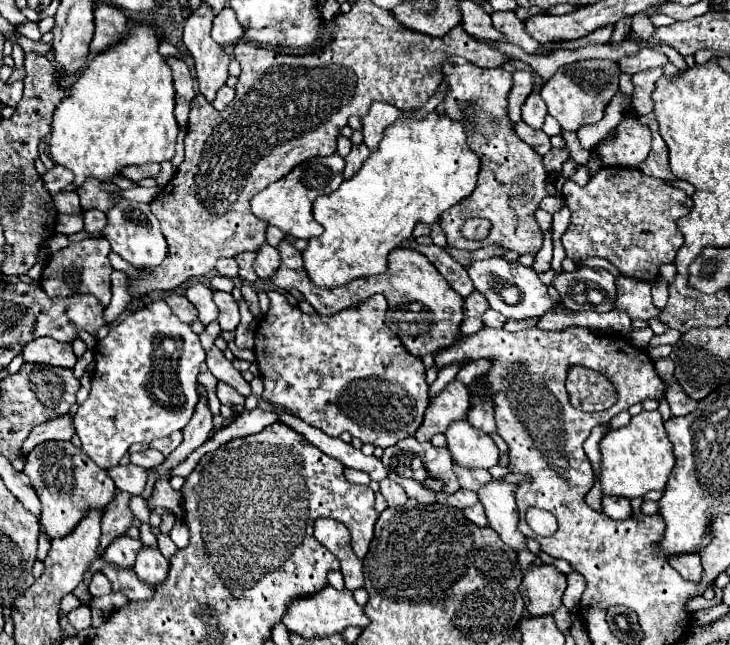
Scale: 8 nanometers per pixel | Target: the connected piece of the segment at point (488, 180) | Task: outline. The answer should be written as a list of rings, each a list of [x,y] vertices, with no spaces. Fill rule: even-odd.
[[[448,57],[442,65],[446,85],[446,97],[436,107],[436,113],[450,117],[464,125],[468,135],[470,149],[480,157],[480,177],[478,185],[460,205],[444,211],[440,217],[440,227],[448,237],[448,245],[456,249],[474,251],[482,245],[502,245],[506,249],[522,253],[538,253],[542,245],[542,231],[534,219],[534,211],[538,203],[546,197],[544,179],[546,173],[542,171],[542,157],[534,153],[530,145],[516,137],[514,127],[506,117],[506,97],[512,87],[512,73],[496,67],[496,69],[480,69],[478,65],[470,65],[468,61],[462,63],[454,57]],[[482,217],[492,223],[490,235],[484,241],[470,241],[462,235],[460,227],[464,221]]]

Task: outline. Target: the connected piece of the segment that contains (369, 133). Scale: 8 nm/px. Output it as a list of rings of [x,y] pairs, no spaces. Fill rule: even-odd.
[[[372,103],[370,113],[362,119],[364,145],[368,145],[370,151],[376,151],[380,139],[384,137],[384,131],[390,125],[394,125],[400,115],[402,115],[402,111],[388,105],[388,103]]]

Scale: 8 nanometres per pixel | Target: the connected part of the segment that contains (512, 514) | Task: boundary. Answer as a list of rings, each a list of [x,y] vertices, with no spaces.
[[[492,479],[478,493],[490,527],[508,543],[514,551],[526,549],[526,535],[518,529],[518,509],[514,503],[514,485]]]

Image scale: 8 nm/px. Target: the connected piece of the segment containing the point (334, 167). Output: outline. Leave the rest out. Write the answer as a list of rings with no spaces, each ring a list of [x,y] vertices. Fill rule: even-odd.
[[[336,153],[330,157],[312,157],[300,165],[296,165],[288,175],[278,179],[276,183],[268,185],[264,191],[252,197],[252,213],[266,221],[268,225],[274,225],[282,229],[286,235],[300,237],[300,239],[312,239],[322,233],[322,225],[314,221],[312,217],[312,203],[318,195],[328,195],[338,189],[338,185],[344,181],[344,159]]]

